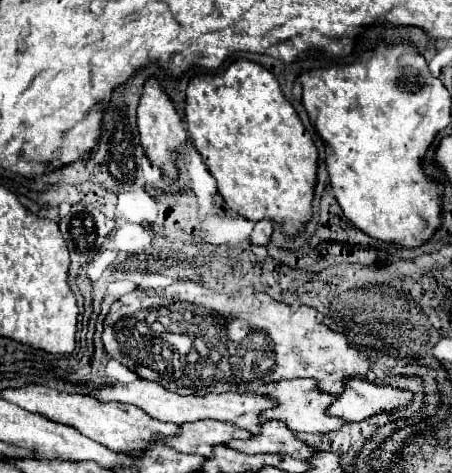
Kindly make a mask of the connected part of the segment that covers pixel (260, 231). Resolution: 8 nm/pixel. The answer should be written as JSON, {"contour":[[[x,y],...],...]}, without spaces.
{"contour":[[[259,221],[255,223],[255,229],[251,233],[251,243],[253,245],[267,245],[273,233],[273,223],[271,221]]]}

